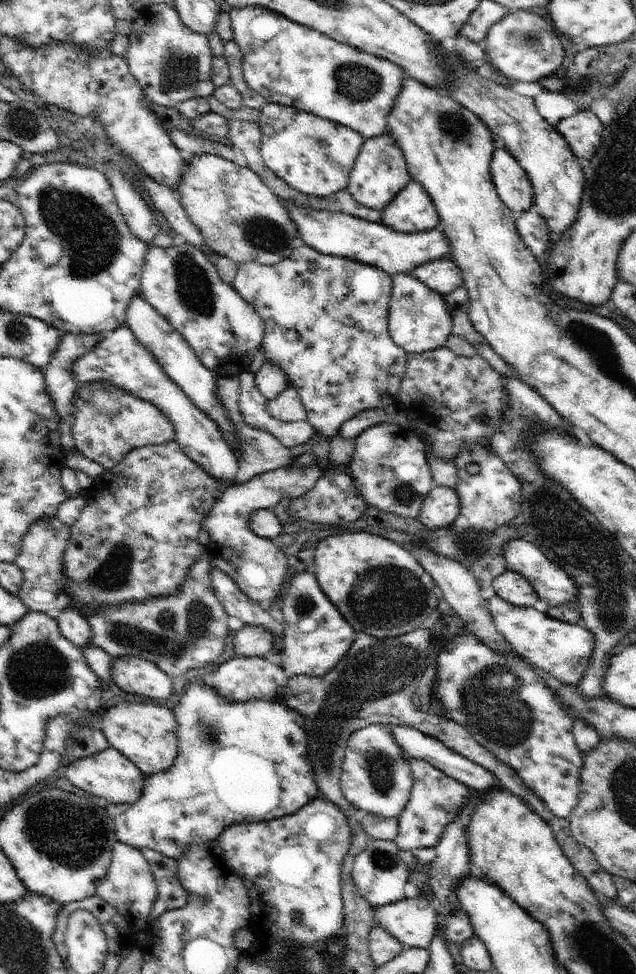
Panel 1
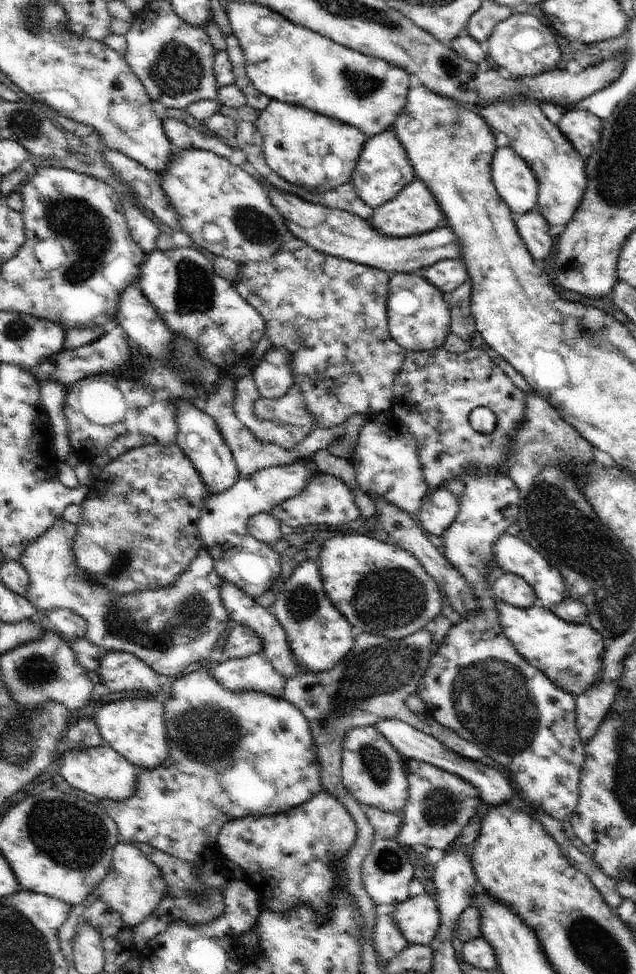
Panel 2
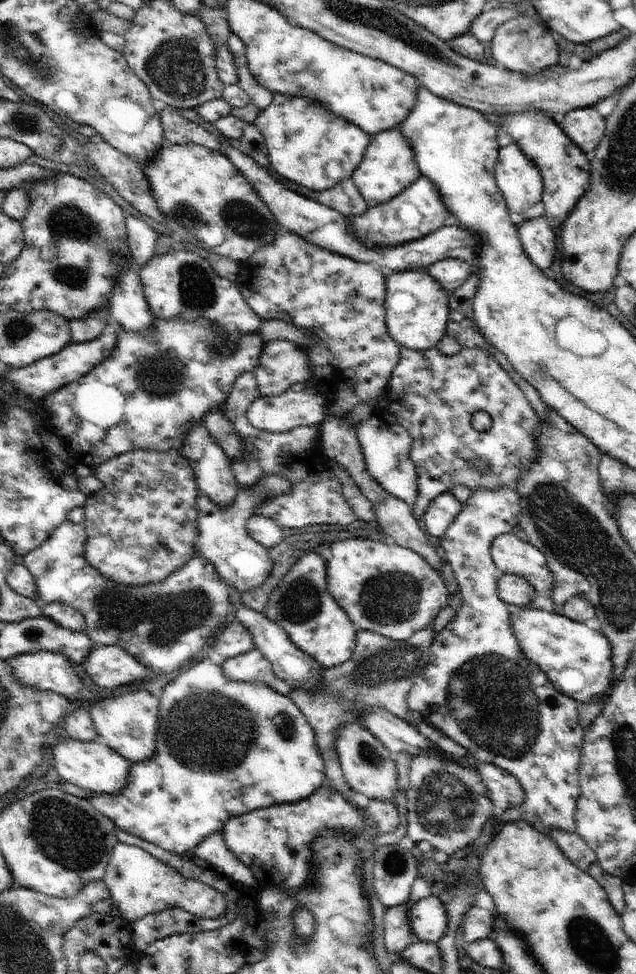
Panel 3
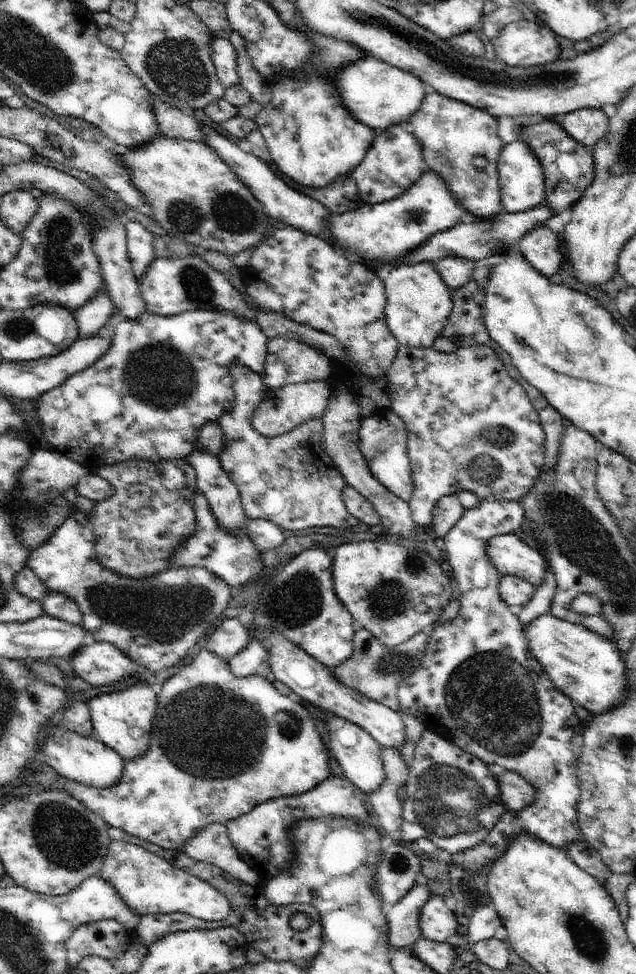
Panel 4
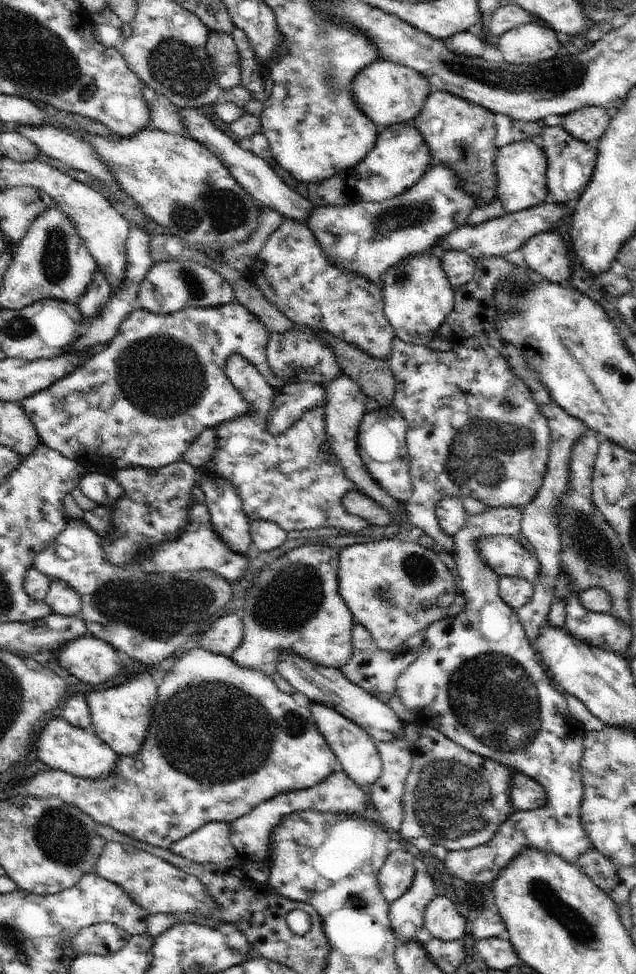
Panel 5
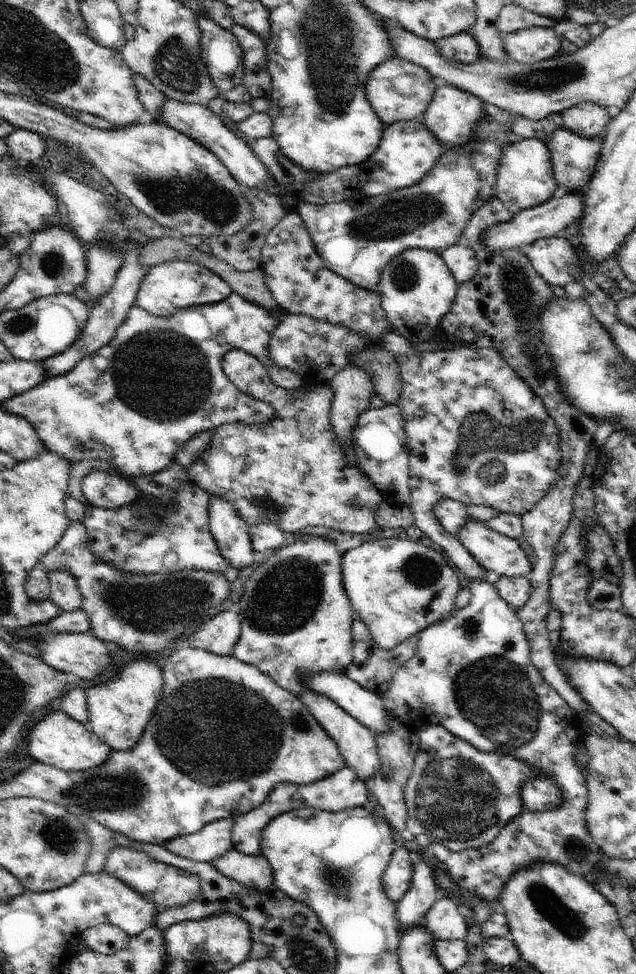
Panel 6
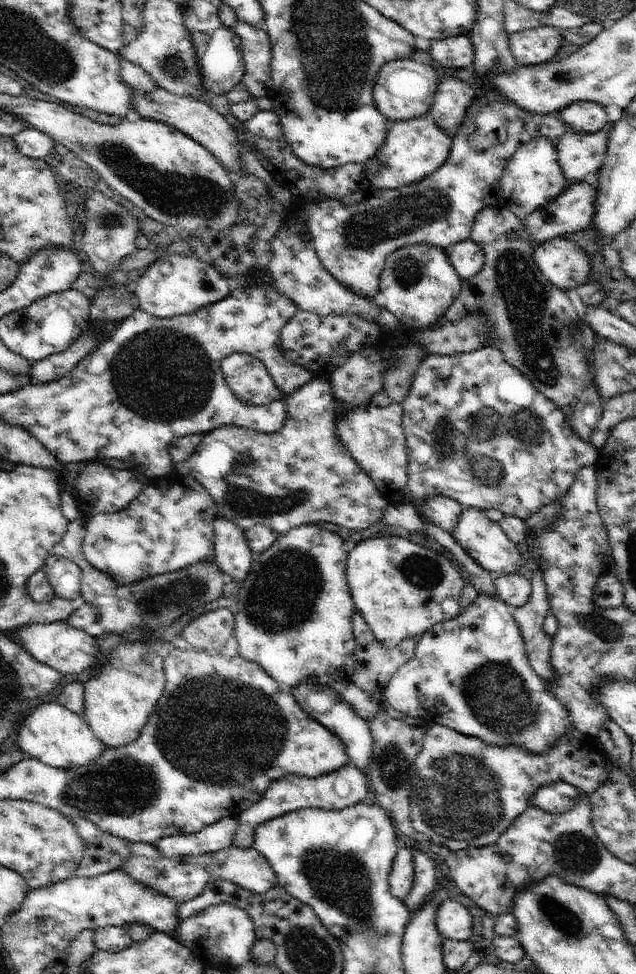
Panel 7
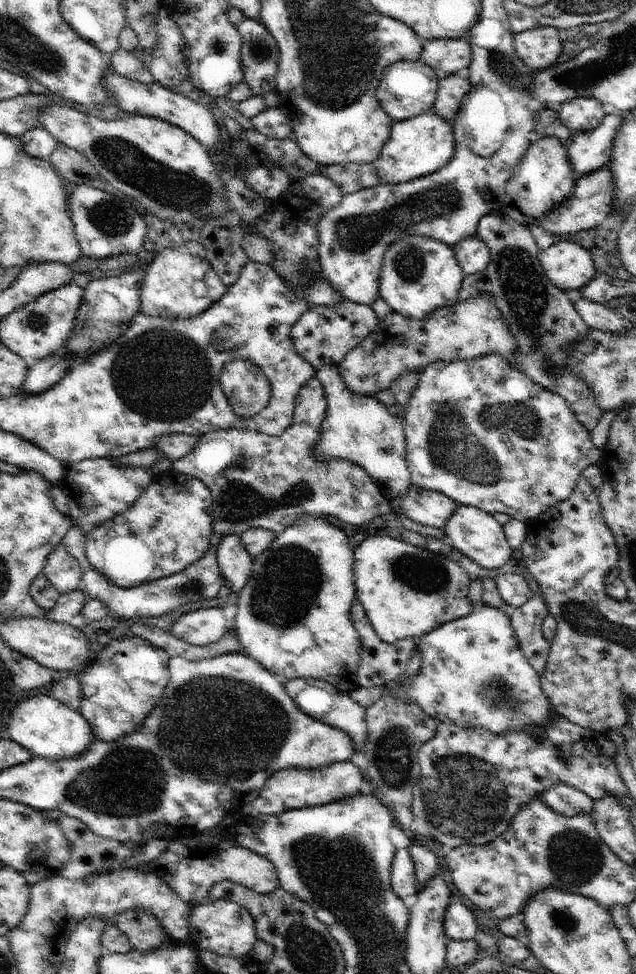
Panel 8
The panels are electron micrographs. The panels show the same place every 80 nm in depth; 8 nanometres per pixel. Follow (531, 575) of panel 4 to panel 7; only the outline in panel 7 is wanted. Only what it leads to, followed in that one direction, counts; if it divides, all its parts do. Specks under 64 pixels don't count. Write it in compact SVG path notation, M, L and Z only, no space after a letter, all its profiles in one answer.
M476 507L464 508L458 522L455 524L454 530L451 532L451 537L484 570L502 572L502 575L518 573L522 560L516 543L512 542L502 528L500 528L500 525L490 520L483 513L483 510Z

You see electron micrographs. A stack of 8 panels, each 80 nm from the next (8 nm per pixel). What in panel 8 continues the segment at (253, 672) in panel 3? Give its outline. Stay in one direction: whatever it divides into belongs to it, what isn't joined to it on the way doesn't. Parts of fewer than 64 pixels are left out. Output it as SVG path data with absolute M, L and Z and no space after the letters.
M302 515L297 518L296 522L285 528L282 534L276 535L270 546L254 559L252 574L242 592L237 596L239 610L233 626L235 626L240 642L243 644L242 653L257 660L268 672L271 672L281 681L302 677L304 679L315 678L326 681L338 690L349 690L355 686L357 668L361 659L362 641L351 619L351 608L357 598L357 586L355 585L354 572L355 554L348 544L350 544L350 540L344 530L328 522L326 517Z

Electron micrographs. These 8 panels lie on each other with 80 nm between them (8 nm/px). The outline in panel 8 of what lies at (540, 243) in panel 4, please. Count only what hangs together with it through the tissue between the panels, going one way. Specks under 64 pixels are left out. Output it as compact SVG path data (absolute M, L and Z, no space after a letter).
M559 241L538 255L548 280L569 294L577 294L596 276L589 250L572 241Z

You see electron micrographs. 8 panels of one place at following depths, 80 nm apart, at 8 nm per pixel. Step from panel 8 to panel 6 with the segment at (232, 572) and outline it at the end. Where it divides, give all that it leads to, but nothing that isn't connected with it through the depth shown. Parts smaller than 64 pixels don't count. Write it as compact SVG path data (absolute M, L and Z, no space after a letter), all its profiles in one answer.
M209 493L209 529L218 550L230 567L244 570L254 561L254 549L248 530L250 526L240 518L229 502Z

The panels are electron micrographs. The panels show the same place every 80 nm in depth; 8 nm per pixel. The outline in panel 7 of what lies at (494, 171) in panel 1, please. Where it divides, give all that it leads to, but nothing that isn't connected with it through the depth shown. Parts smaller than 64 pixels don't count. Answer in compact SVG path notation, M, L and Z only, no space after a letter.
M546 137L532 139L530 142L522 144L507 162L500 181L503 205L524 222L533 212L548 206L568 190L568 182L558 160L556 143Z

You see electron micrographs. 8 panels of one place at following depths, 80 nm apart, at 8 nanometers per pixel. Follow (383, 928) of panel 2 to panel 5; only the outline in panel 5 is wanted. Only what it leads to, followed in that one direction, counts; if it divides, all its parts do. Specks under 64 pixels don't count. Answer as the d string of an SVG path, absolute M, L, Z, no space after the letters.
M427 871L415 872L412 886L398 899L391 903L389 915L395 932L396 945L416 939L416 934L423 927L426 907L436 897L436 887Z

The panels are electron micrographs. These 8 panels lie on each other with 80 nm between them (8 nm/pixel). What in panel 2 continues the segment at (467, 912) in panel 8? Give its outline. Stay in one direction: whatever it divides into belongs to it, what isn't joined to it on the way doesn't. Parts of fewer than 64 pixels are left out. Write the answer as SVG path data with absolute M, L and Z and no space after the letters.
M428 893L409 898L392 908L395 923L402 929L410 944L430 945L440 928L440 911L437 900Z

